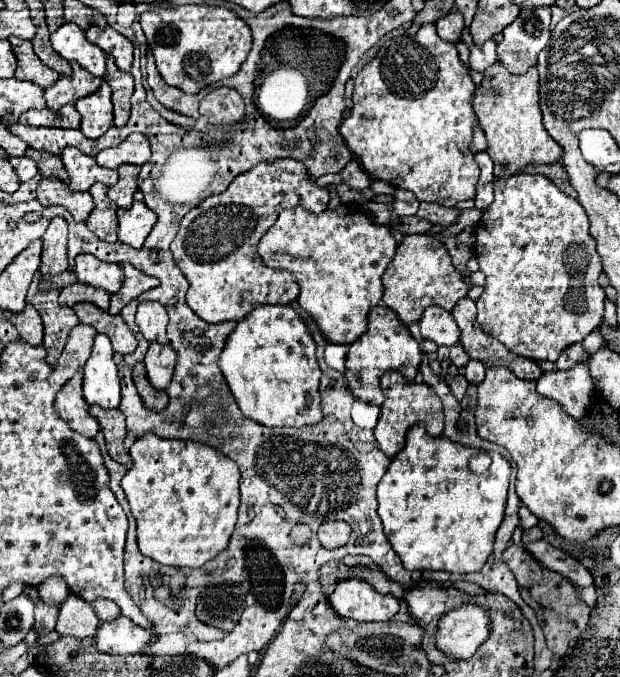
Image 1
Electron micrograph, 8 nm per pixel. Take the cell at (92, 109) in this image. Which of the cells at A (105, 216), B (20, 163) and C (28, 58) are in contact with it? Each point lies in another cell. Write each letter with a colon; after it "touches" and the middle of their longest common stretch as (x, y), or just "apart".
A: apart
B: apart
C: apart

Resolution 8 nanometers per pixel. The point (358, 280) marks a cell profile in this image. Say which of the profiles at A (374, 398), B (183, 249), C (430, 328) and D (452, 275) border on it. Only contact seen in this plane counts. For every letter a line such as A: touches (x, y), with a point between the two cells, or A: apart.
A: touches (367, 324)
B: touches (265, 234)
C: apart
D: touches (384, 272)

